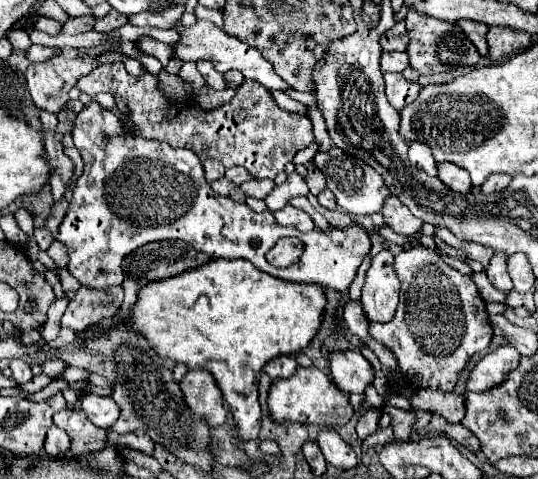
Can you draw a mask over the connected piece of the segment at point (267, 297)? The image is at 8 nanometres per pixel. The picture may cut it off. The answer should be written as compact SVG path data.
M210 260L208 264L196 268L196 270L186 270L178 276L172 276L172 278L166 278L166 280L156 280L156 282L150 282L148 286L142 286L140 292L138 292L138 300L134 302L132 310L128 316L124 318L102 318L98 324L92 324L88 326L86 330L82 332L76 332L78 338L82 340L88 340L88 330L96 330L96 338L104 338L108 336L110 330L118 328L118 326L128 326L130 330L138 332L140 336L144 336L152 350L160 356L160 358L170 358L174 360L176 364L186 364L190 370L206 370L214 376L218 388L222 390L224 394L224 400L228 402L232 414L234 414L234 420L236 420L236 426L238 426L238 432L244 440L256 440L258 438L258 430L260 430L260 416L262 416L262 410L260 410L260 404L258 404L258 390L254 388L256 386L256 378L262 370L262 366L266 364L266 360L270 358L276 358L276 356L282 356L282 354L296 354L300 352L302 348L306 348L310 344L310 340L314 338L314 334L318 332L318 326L320 326L320 318L322 318L322 312L324 312L324 306L326 306L326 298L322 294L322 288L320 286L314 286L314 284L300 284L300 282L286 282L286 280L280 280L280 278L274 278L274 276L268 276L264 272L260 272L254 264L250 264L248 260Z

